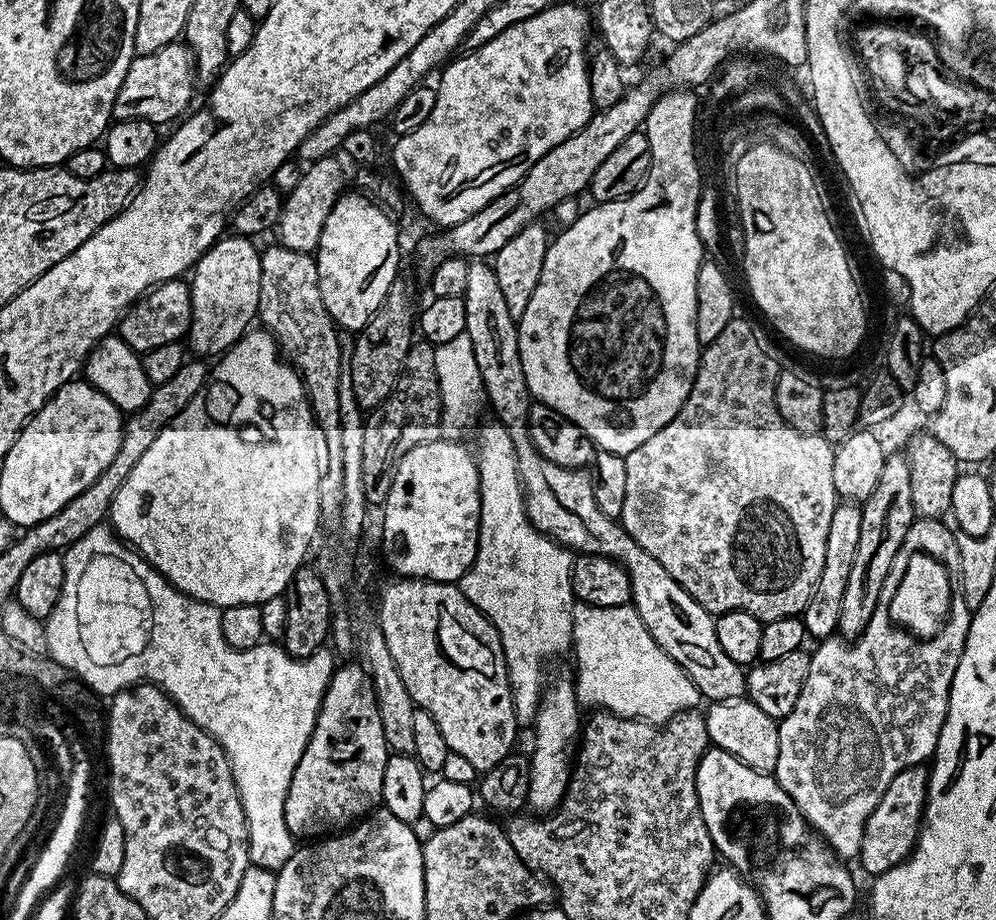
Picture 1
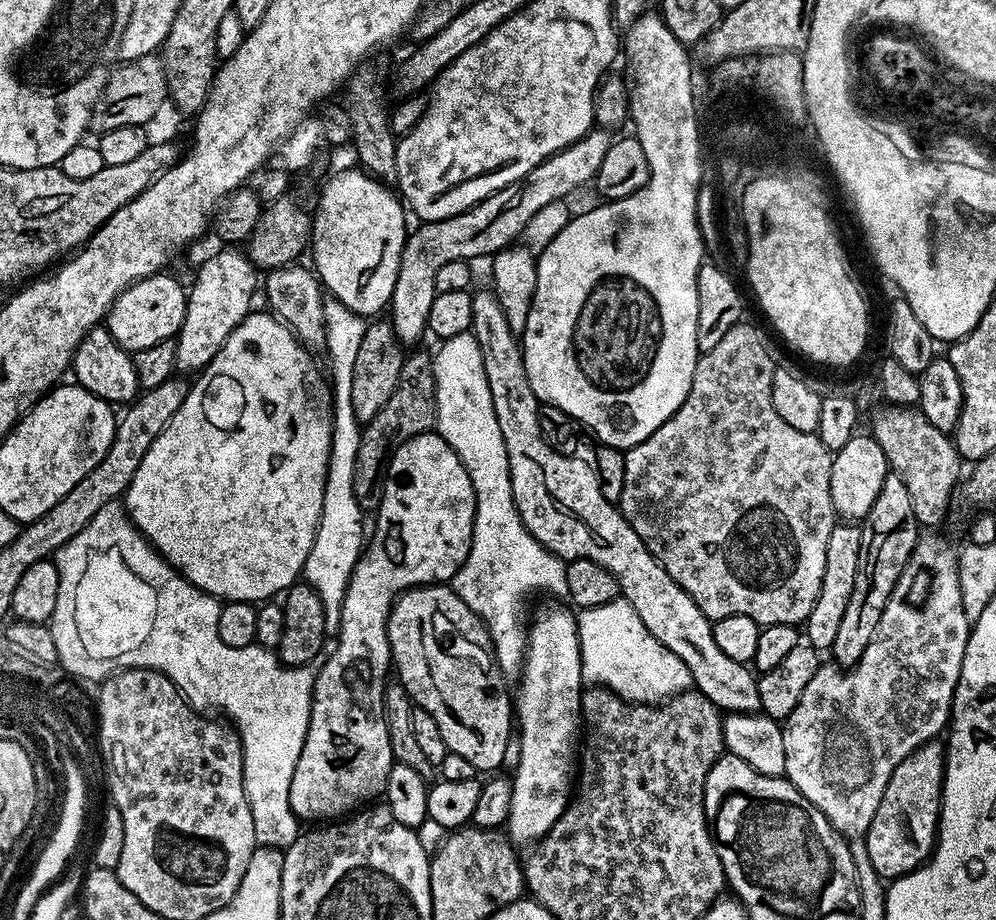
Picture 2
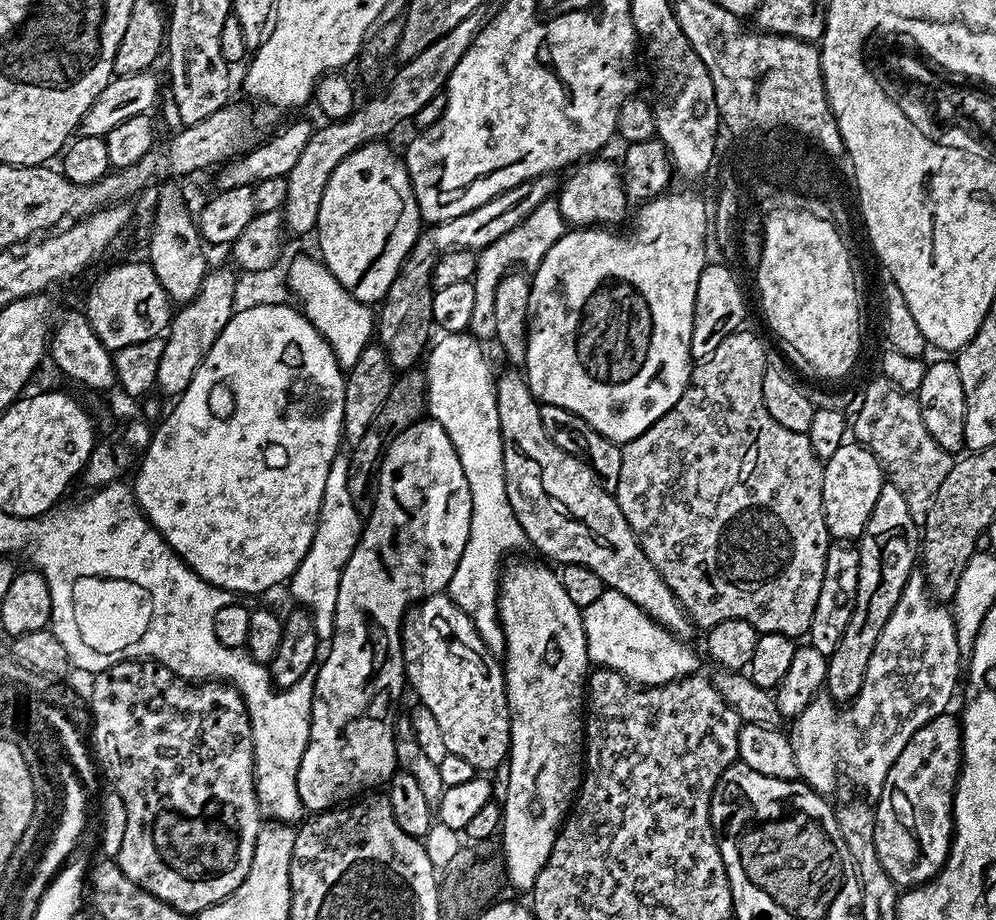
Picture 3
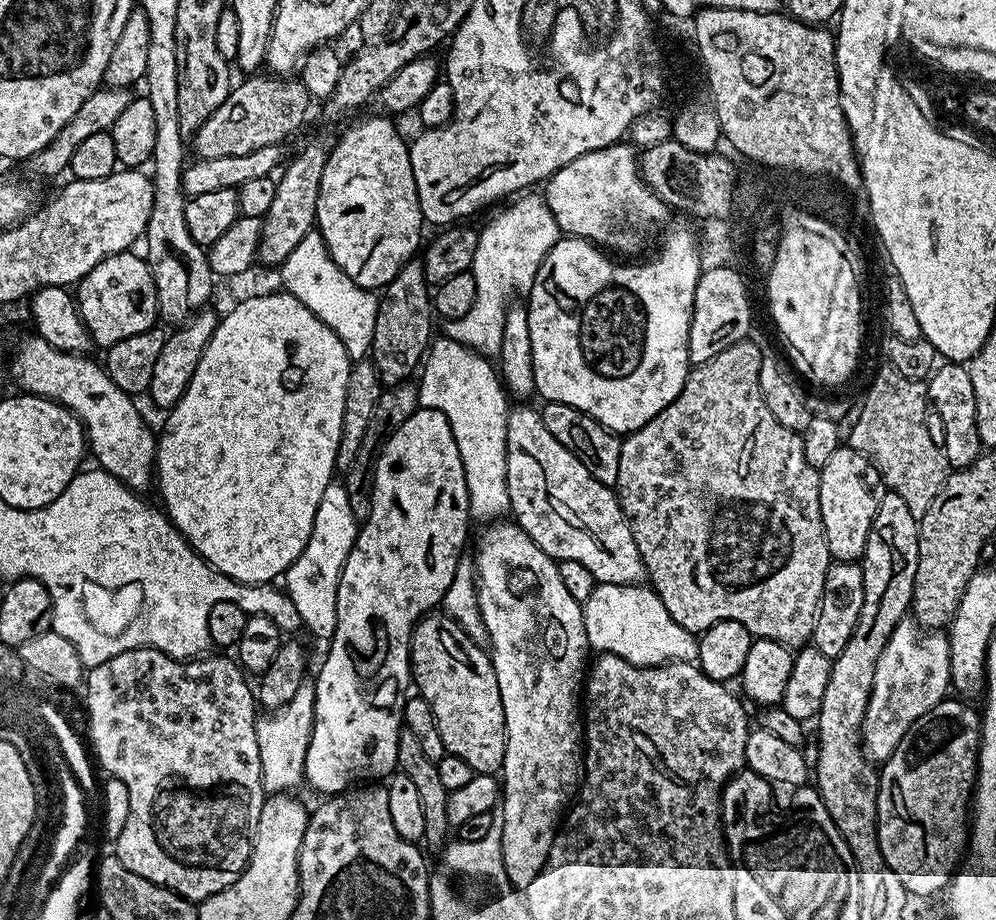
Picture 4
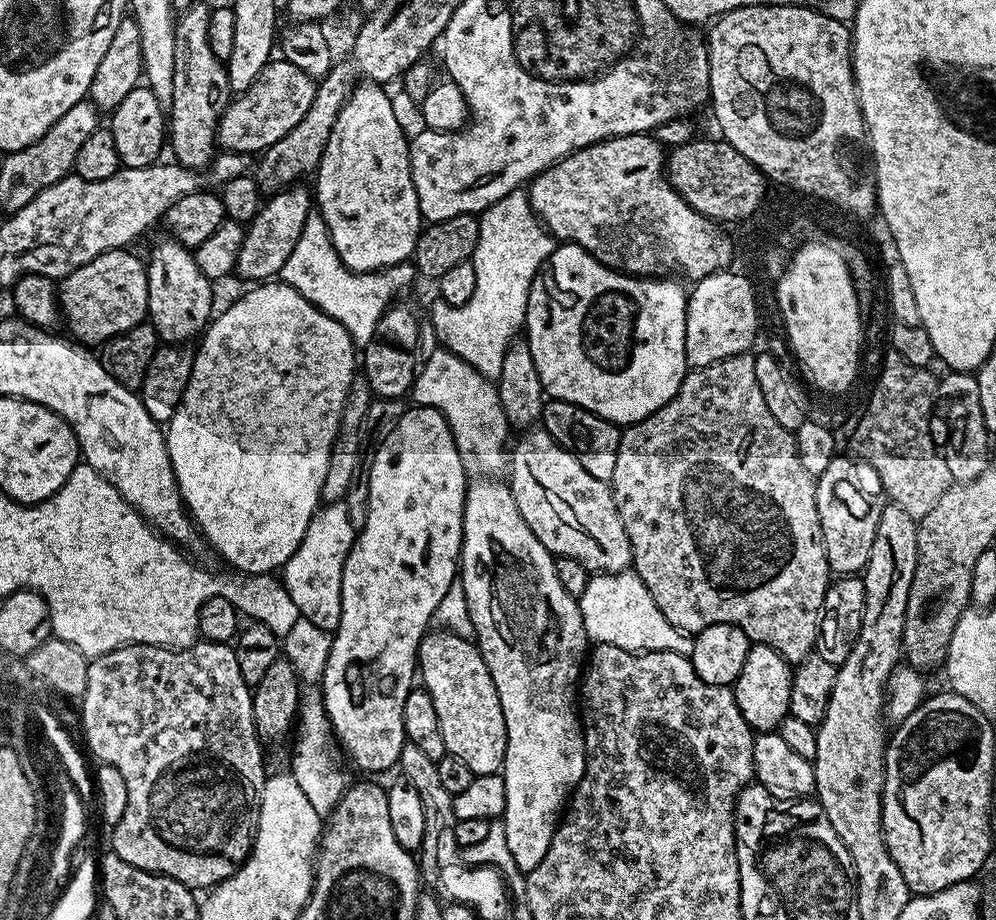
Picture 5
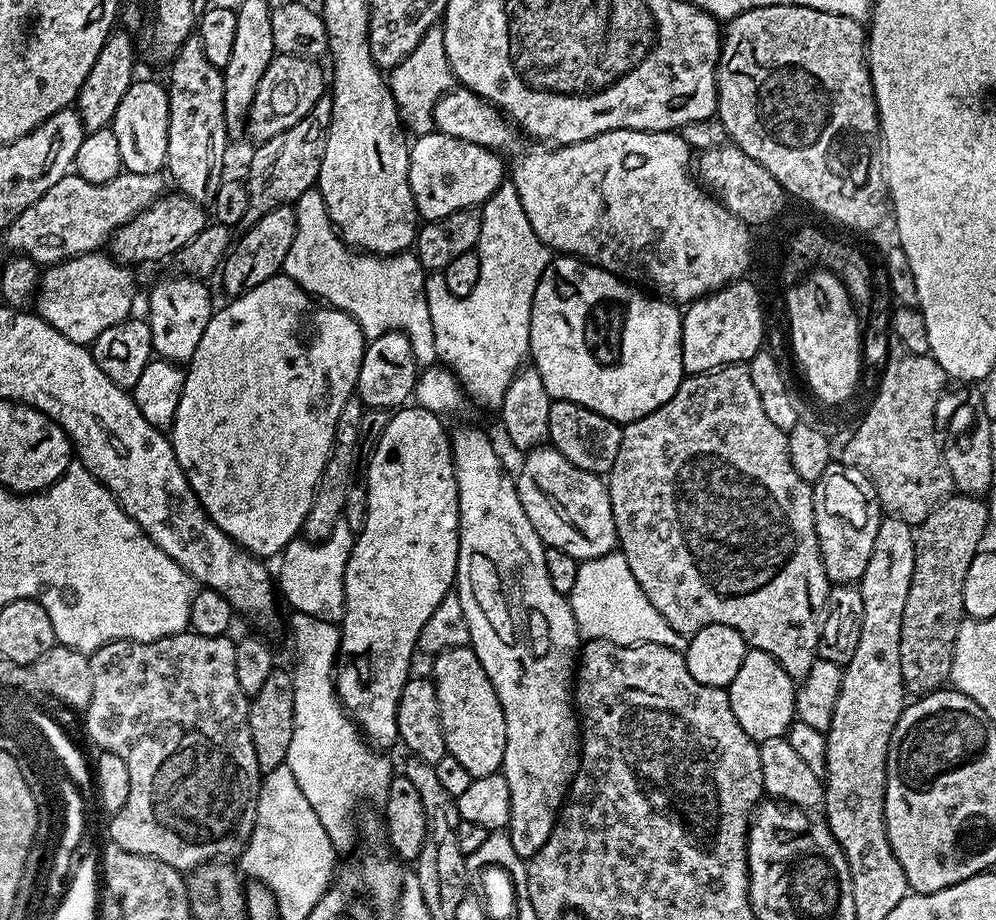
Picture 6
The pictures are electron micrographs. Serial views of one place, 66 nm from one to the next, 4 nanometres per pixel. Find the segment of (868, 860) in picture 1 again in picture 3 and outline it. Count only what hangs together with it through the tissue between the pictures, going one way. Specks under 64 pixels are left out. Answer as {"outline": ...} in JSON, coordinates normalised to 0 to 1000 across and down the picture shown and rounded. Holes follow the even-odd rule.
{"outline":[[[949,776],[930,785],[930,789],[926,789],[926,793],[922,793],[918,802],[910,807],[906,820],[902,820],[902,828],[898,828],[898,833],[894,833],[894,841],[890,841],[890,850],[878,874],[878,924],[882,924],[882,937],[886,937],[886,946],[894,950],[901,963],[931,961],[940,955],[950,937],[957,911],[956,864],[960,862],[967,816],[965,784],[961,779],[959,783],[956,776]]]}

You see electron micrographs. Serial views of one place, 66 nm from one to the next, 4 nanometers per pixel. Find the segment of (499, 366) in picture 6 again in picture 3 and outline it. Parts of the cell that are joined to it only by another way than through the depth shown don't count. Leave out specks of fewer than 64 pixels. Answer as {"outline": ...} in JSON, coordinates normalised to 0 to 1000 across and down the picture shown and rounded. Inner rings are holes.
{"outline":[[[551,215],[540,224],[536,224],[536,228],[532,228],[532,233],[528,233],[528,237],[520,241],[520,246],[504,254],[504,259],[492,263],[492,267],[481,271],[476,301],[478,314],[476,315],[476,346],[472,358],[473,364],[479,367],[497,366],[496,315],[500,315],[500,307],[512,295],[539,291],[544,280],[548,280],[552,267],[556,267],[556,263],[560,263],[560,259],[564,259],[567,251],[568,240],[562,223],[557,216]]]}

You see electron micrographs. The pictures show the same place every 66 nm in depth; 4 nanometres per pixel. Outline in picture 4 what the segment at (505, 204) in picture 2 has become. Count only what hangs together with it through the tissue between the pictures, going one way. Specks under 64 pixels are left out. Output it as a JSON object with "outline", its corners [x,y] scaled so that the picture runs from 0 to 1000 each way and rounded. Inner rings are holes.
{"outline":[[[415,280],[402,291],[401,298],[391,309],[386,310],[376,350],[371,390],[387,418],[407,416],[413,410],[410,408],[423,399],[435,368],[434,348],[436,336],[432,310],[426,302],[425,286]]]}

